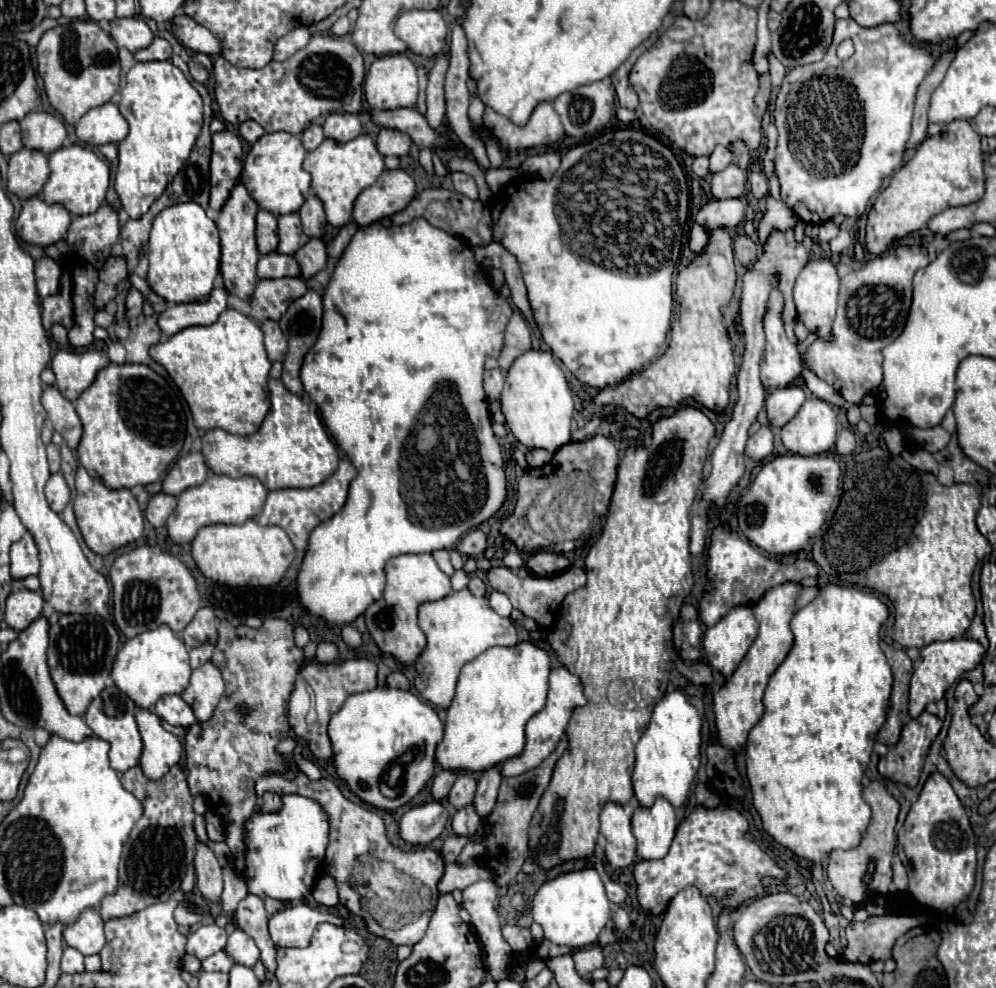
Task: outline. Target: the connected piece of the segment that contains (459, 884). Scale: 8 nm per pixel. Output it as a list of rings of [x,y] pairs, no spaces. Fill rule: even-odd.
[[[446,864],[446,872],[438,884],[440,892],[454,892],[464,890],[470,884],[478,880],[492,880],[492,872],[488,868],[482,868],[480,864],[472,866],[458,866],[458,864]]]

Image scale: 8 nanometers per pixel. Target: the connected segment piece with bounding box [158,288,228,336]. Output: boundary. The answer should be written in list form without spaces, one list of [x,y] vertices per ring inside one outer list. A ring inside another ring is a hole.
[[[214,288],[206,302],[186,302],[174,304],[158,314],[158,328],[164,336],[172,336],[188,326],[208,326],[214,324],[218,314],[226,308],[228,294],[224,288]]]

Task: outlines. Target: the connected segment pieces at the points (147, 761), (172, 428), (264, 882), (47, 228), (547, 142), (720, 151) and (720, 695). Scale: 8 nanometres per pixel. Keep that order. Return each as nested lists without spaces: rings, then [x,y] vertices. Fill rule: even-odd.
[[[140,708],[136,714],[136,724],[144,744],[140,768],[148,780],[160,780],[172,766],[180,762],[182,744],[174,734],[160,726],[160,718],[150,710]]]
[[[108,364],[102,368],[94,384],[76,400],[76,412],[84,426],[82,440],[76,448],[80,466],[84,466],[90,476],[102,480],[102,484],[112,490],[134,488],[136,484],[146,486],[160,480],[184,444],[186,416],[182,410],[180,394],[162,376],[144,364]]]
[[[282,796],[282,810],[276,814],[268,812],[256,812],[248,824],[246,824],[246,884],[252,894],[258,894],[262,898],[270,896],[276,900],[302,900],[310,888],[304,884],[304,876],[308,872],[308,862],[320,862],[324,860],[324,848],[328,844],[328,816],[322,812],[320,804],[304,798],[304,796]]]
[[[28,198],[18,220],[16,232],[26,244],[46,248],[64,238],[70,224],[70,214],[60,204],[46,204],[42,198]]]
[[[550,102],[538,104],[526,126],[512,124],[504,116],[496,114],[492,108],[486,108],[484,124],[490,124],[490,128],[498,132],[504,150],[552,146],[560,138],[564,138],[564,130],[560,132],[562,122],[558,120],[558,114],[554,112],[554,106]]]
[[[716,146],[714,152],[710,154],[710,172],[720,172],[724,170],[728,164],[732,164],[734,156],[726,146]]]
[[[792,582],[776,586],[770,592],[766,592],[766,596],[762,596],[762,600],[752,608],[752,612],[760,624],[760,632],[758,632],[754,644],[750,646],[748,654],[742,658],[736,672],[714,694],[714,716],[716,716],[718,740],[724,748],[730,748],[734,754],[738,754],[746,746],[750,728],[760,720],[760,716],[764,712],[762,696],[764,696],[766,684],[768,684],[770,676],[774,674],[774,670],[786,658],[788,650],[792,648],[794,636],[790,632],[790,620],[796,612],[796,596],[800,590],[802,590],[802,586],[792,584]]]

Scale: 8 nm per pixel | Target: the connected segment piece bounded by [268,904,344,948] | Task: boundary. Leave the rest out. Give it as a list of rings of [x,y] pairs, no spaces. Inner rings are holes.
[[[298,904],[270,916],[268,930],[276,946],[306,948],[306,944],[310,944],[310,936],[314,934],[316,926],[323,922],[333,923],[336,926],[344,924],[344,920],[337,914],[323,913],[306,904]]]

